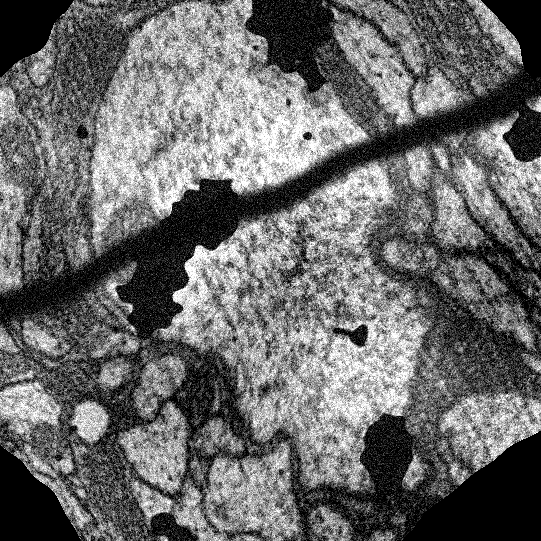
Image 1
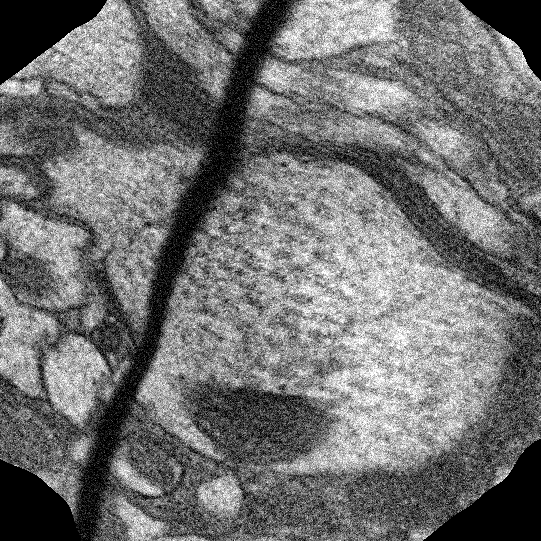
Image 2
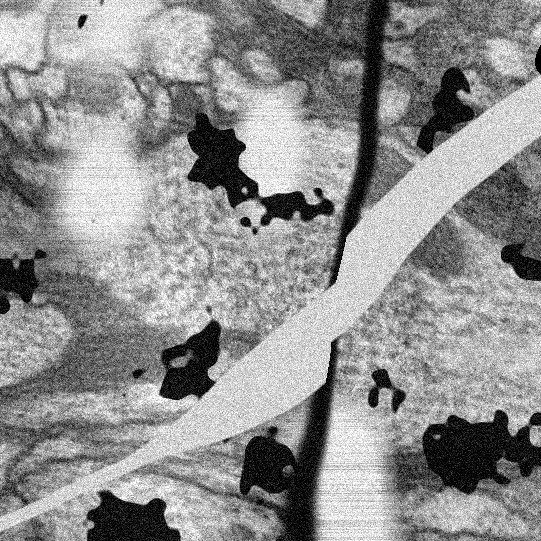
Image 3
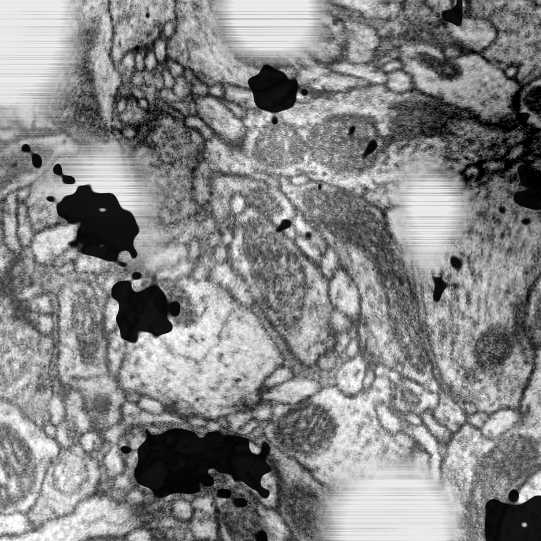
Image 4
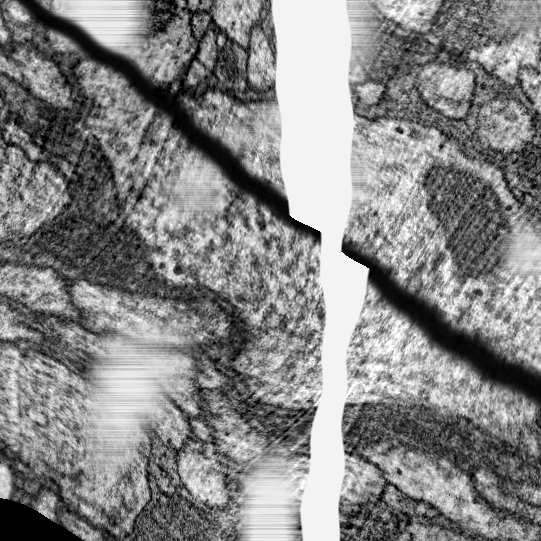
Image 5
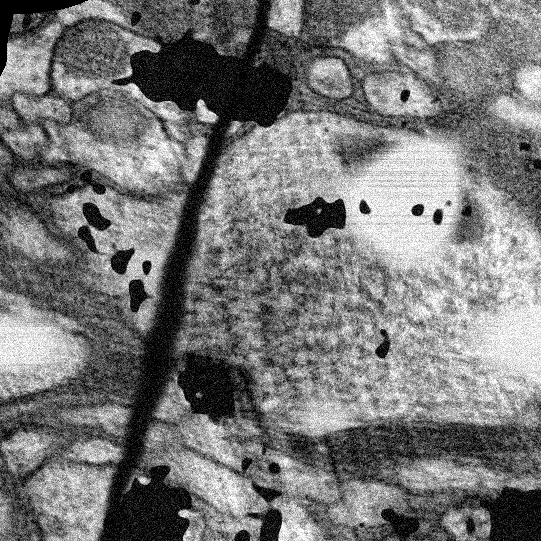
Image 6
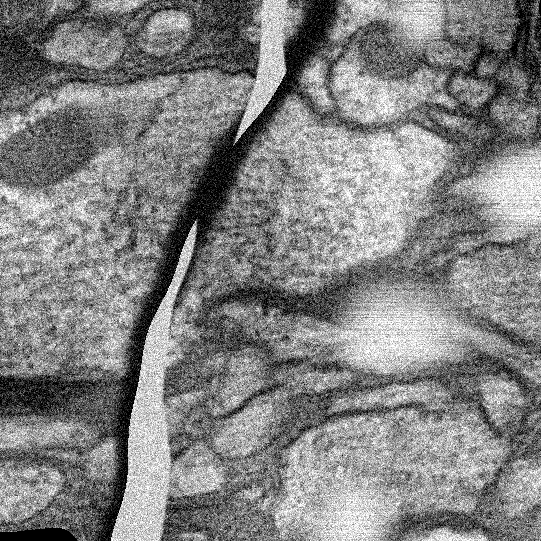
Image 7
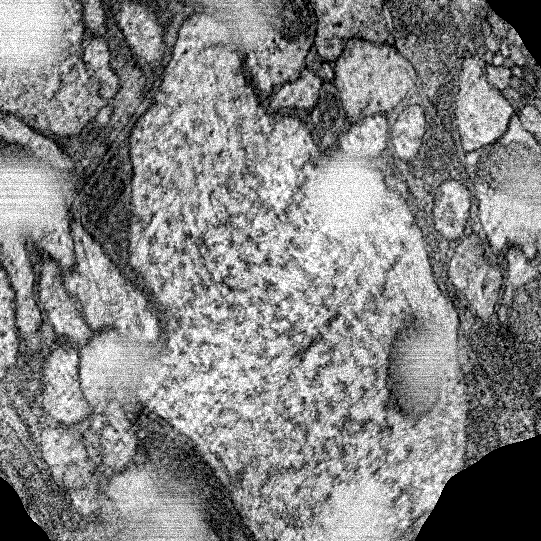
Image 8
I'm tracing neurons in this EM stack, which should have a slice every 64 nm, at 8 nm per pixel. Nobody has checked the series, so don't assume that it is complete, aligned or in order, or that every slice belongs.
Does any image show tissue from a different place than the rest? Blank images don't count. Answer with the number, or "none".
4

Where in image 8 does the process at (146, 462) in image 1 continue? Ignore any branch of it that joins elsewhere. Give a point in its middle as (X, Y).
(368, 78)

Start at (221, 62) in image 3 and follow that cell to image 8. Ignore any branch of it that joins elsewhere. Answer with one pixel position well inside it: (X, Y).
(366, 140)

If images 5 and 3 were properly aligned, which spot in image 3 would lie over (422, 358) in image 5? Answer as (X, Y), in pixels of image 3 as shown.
(426, 412)

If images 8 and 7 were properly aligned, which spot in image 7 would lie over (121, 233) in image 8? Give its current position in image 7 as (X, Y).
(316, 294)

